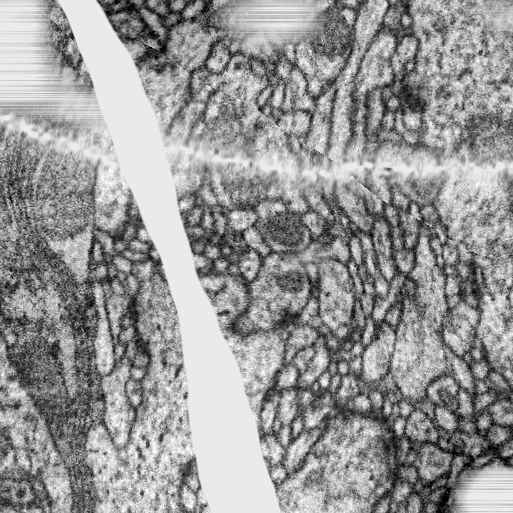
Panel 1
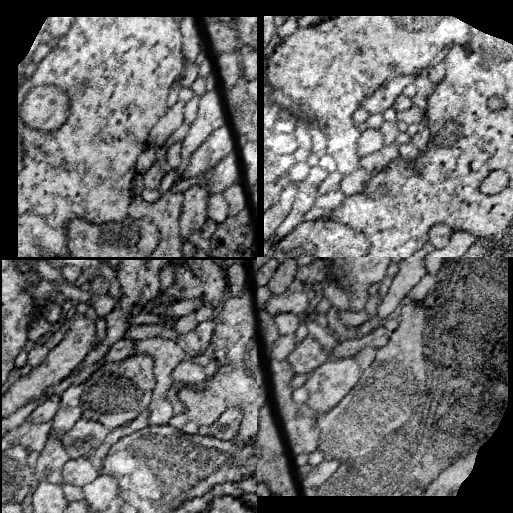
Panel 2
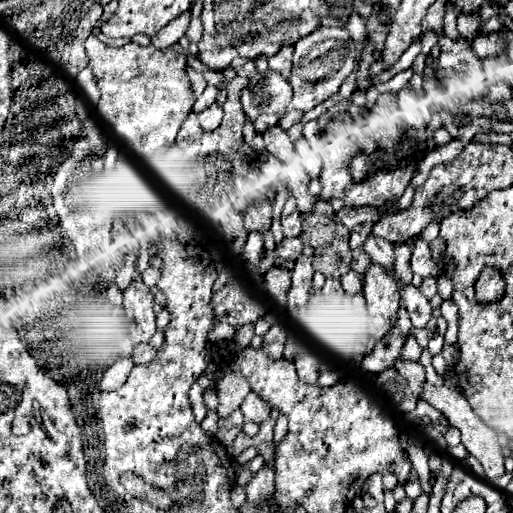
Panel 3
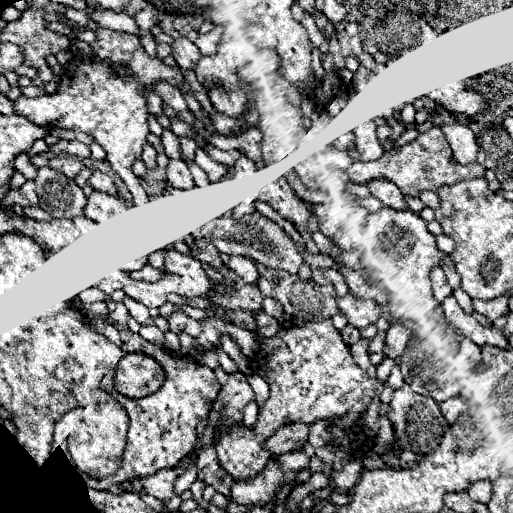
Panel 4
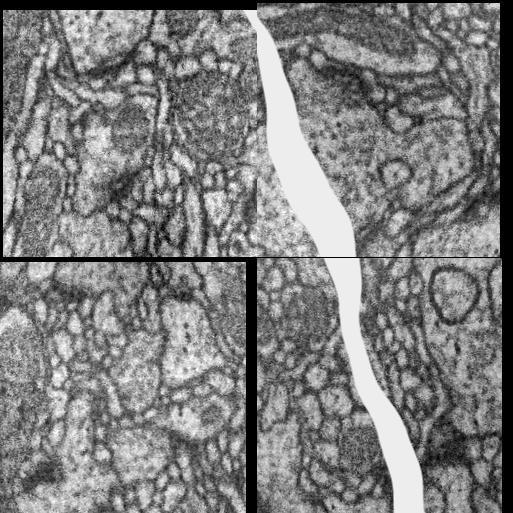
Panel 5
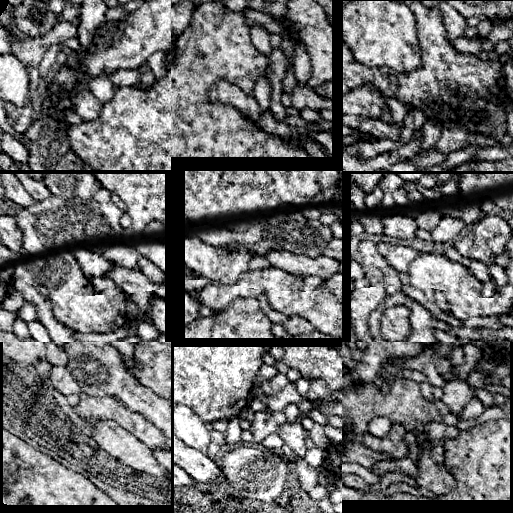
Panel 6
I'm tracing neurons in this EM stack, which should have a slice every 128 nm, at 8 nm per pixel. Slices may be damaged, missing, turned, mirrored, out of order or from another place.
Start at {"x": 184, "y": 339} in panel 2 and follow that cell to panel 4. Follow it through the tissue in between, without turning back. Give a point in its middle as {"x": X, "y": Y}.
{"x": 397, "y": 338}

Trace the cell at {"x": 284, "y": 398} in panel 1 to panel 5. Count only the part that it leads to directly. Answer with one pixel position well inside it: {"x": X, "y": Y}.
{"x": 176, "y": 491}

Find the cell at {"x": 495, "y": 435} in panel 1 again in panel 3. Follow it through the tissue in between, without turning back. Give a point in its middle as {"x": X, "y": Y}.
{"x": 480, "y": 439}

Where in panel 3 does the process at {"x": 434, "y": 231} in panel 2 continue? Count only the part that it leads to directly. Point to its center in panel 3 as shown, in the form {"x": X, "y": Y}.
{"x": 143, "y": 354}

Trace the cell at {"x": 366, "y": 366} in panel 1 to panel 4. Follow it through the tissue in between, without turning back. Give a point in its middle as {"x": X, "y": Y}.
{"x": 260, "y": 239}

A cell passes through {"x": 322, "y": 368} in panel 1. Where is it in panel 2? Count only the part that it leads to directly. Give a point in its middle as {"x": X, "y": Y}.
{"x": 304, "y": 198}

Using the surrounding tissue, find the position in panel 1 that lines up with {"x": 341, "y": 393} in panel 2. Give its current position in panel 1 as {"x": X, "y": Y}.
{"x": 96, "y": 190}

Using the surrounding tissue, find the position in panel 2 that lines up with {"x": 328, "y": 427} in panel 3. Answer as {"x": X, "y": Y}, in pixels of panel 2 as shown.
{"x": 331, "y": 85}

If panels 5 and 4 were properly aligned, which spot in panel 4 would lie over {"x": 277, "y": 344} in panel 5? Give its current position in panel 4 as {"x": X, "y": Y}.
{"x": 228, "y": 238}

